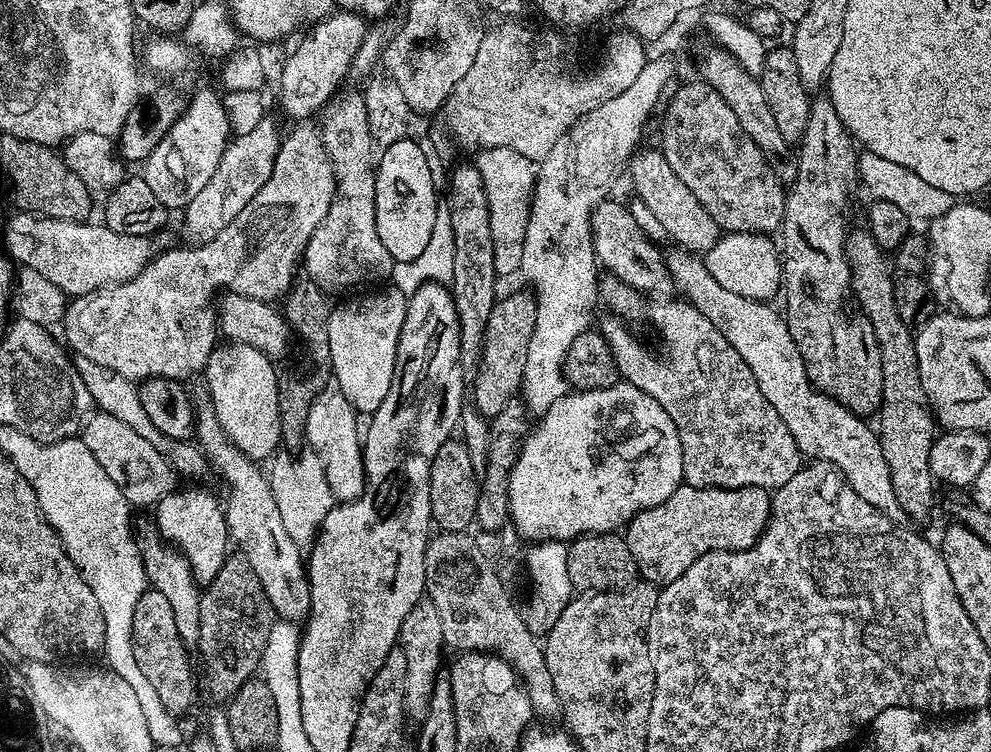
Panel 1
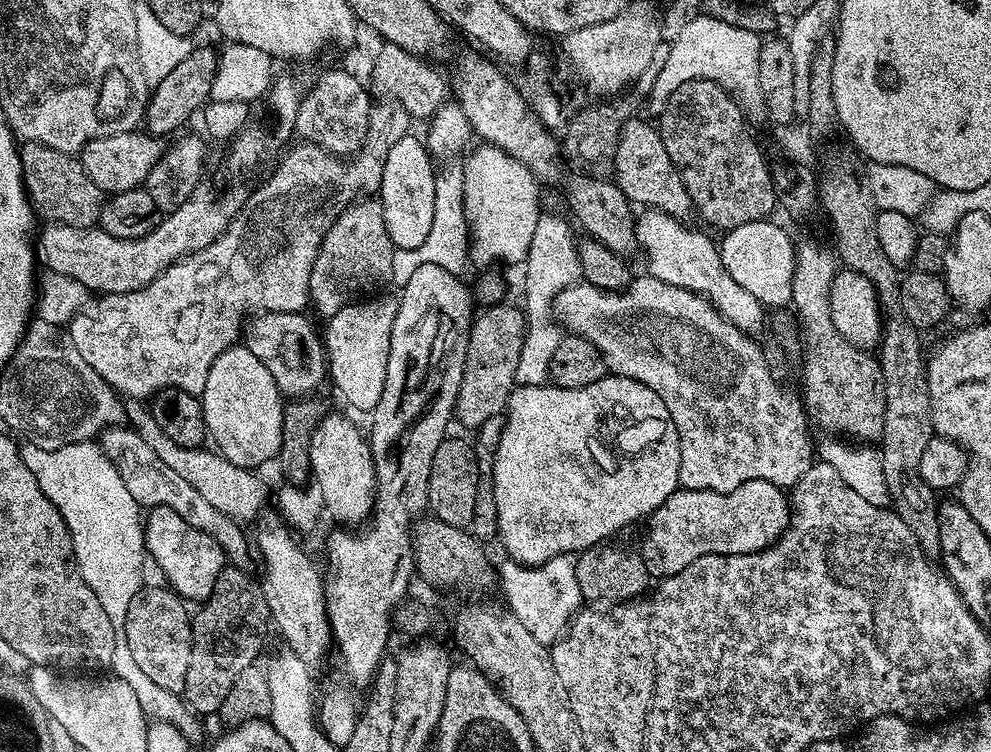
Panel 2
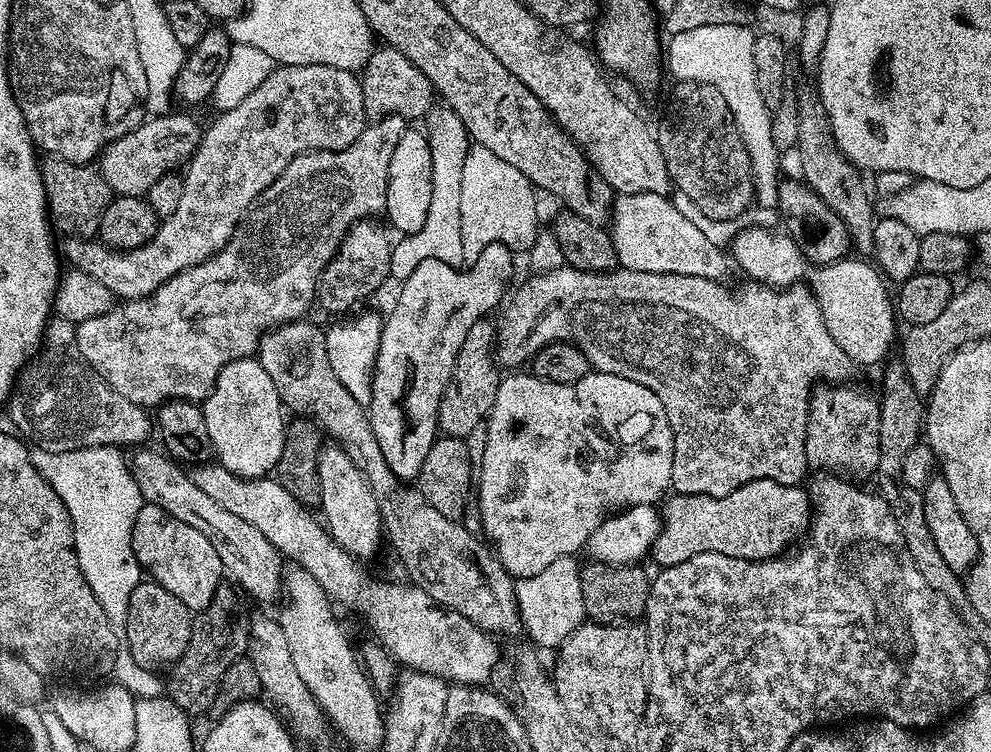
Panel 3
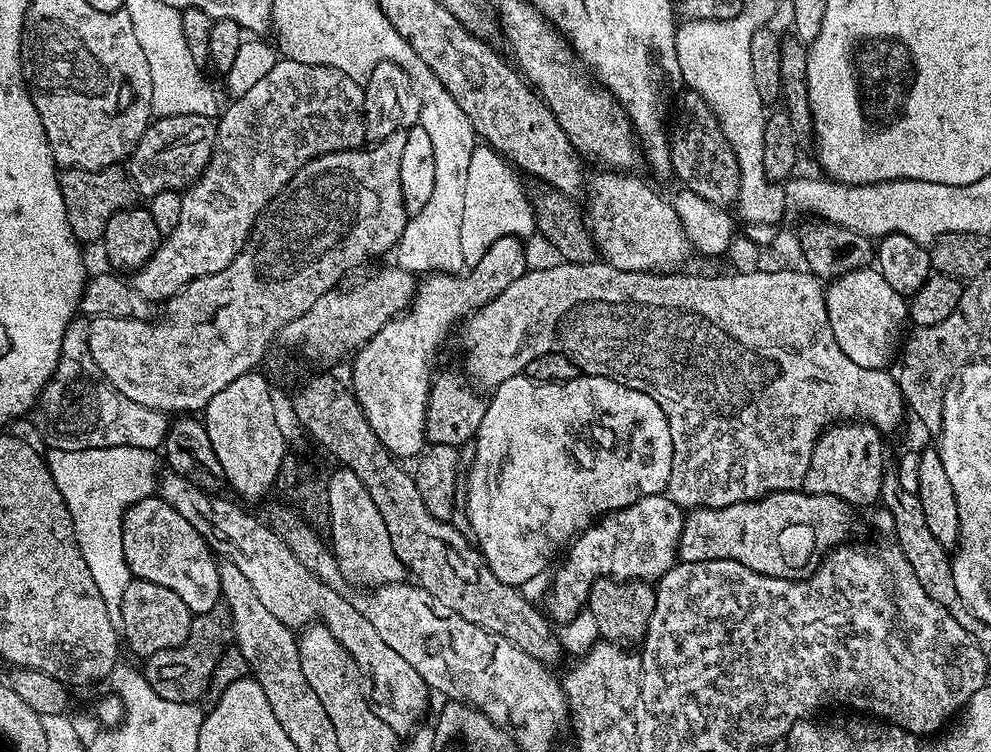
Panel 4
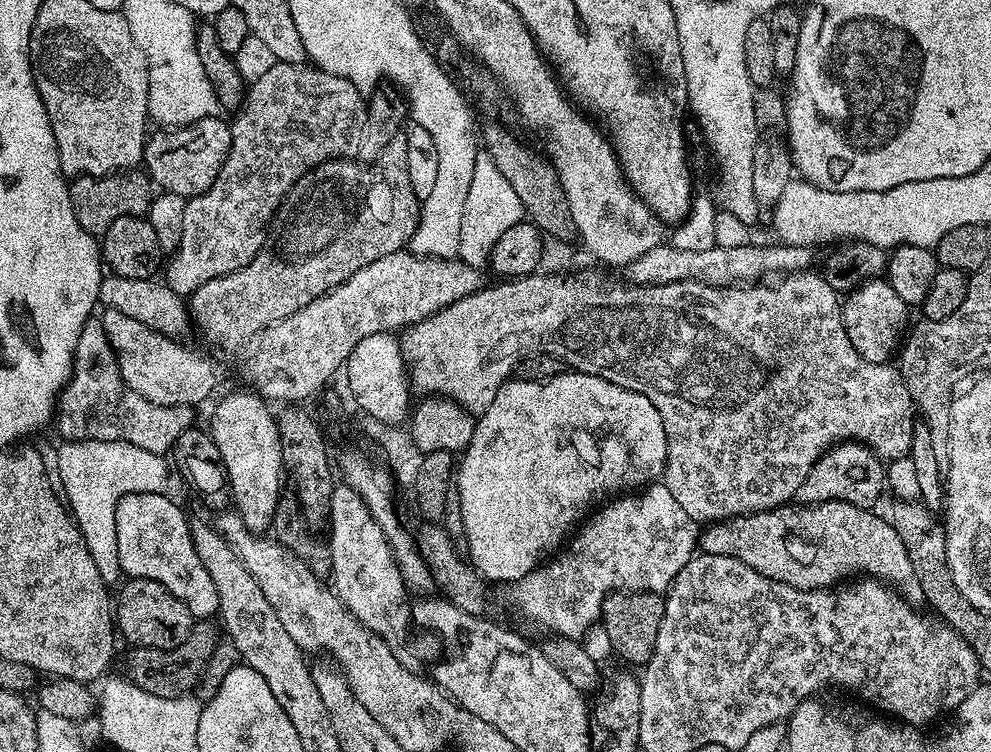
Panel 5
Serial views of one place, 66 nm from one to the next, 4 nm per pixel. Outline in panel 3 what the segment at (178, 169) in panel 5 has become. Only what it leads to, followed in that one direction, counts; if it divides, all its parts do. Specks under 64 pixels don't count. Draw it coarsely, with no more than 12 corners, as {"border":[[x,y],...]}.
{"border":[[176,111],[145,119],[100,153],[116,196],[147,197],[200,145]]}

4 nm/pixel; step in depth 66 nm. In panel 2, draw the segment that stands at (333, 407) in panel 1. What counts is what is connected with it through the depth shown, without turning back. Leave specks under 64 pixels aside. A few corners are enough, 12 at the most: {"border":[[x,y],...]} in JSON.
{"border":[[321,415],[311,479],[325,513],[360,526],[376,503],[372,446],[348,416]]}

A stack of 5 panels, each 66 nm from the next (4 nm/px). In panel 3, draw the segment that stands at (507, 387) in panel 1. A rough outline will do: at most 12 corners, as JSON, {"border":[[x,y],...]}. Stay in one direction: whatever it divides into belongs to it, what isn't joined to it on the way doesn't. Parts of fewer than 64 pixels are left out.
{"border":[[470,326],[436,419],[466,437],[487,421],[502,376],[498,328]]}

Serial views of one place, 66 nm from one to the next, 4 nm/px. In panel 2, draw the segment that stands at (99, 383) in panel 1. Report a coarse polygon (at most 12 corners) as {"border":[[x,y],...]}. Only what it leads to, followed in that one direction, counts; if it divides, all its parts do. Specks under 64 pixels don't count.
{"border":[[143,401],[125,417],[146,446],[210,506],[238,522],[268,486],[210,448],[179,447]]}

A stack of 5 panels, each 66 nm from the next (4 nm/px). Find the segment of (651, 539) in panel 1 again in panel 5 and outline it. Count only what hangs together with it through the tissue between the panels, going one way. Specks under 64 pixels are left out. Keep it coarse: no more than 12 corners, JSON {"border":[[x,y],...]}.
{"border":[[831,500],[747,512],[703,554],[812,592],[843,576],[909,604],[918,574],[891,519]]}

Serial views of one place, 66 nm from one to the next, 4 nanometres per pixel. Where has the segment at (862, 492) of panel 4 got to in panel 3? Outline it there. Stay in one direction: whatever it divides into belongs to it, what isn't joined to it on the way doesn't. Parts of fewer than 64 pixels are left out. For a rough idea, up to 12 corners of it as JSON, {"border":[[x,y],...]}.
{"border":[[848,382],[808,398],[806,458],[875,477],[880,401]]}

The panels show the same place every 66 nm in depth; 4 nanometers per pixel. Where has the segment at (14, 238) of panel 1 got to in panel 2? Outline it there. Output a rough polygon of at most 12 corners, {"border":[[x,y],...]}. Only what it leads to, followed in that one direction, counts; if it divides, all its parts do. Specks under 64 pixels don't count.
{"border":[[206,188],[142,238],[49,223],[39,263],[92,294],[142,290],[238,204]]}

